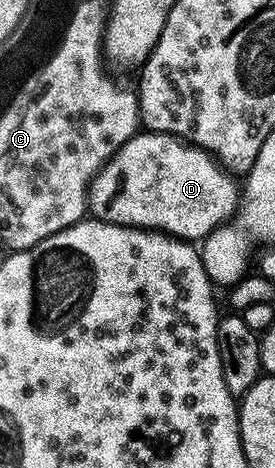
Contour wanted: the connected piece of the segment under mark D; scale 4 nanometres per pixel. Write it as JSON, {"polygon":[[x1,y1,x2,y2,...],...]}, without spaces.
{"polygon":[[138,132,93,176,88,209,93,219,102,222,154,230,181,240,203,240,237,213,242,190,232,177,212,155,191,142,173,134]]}

